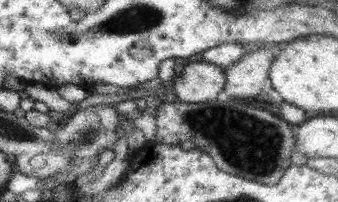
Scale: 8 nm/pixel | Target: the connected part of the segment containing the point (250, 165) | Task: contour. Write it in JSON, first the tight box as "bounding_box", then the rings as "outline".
{"bounding_box":[153,98,296,185],"outline":[[[216,98],[204,103],[161,103],[153,114],[156,119],[154,141],[179,146],[184,140],[190,140],[196,149],[208,154],[222,172],[270,185],[276,184],[291,165],[290,154],[296,142],[294,134],[290,136],[291,125],[266,110],[228,100],[224,102],[222,116],[222,104]]]}

